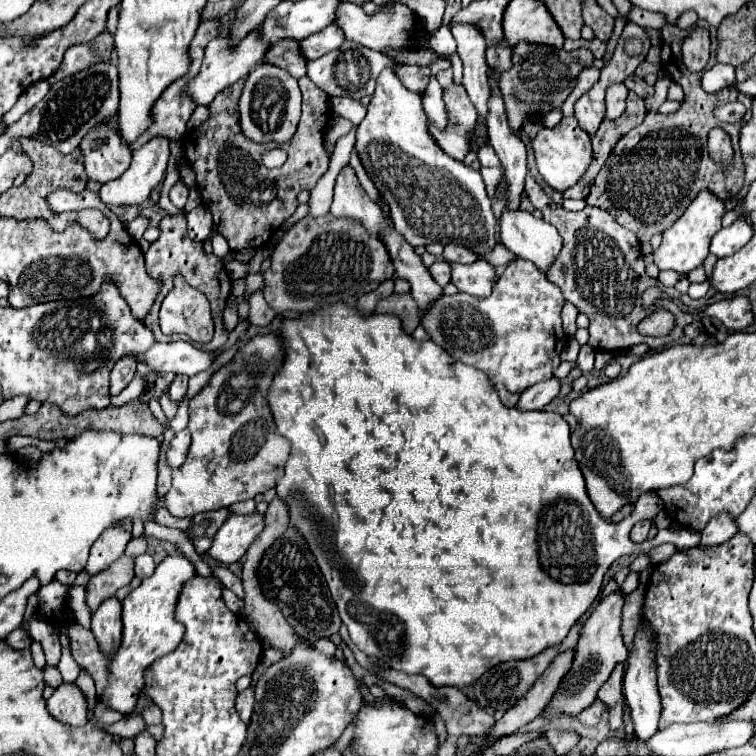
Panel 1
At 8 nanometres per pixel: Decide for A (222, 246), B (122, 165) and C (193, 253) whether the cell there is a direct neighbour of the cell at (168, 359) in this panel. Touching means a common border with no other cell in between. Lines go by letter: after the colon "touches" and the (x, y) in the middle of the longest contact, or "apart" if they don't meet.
A: apart
B: apart
C: touches (208, 349)

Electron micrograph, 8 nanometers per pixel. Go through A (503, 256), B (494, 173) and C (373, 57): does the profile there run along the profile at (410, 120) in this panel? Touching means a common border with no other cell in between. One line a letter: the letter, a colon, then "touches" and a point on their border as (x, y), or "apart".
A: touches (490, 251)
B: touches (485, 185)
C: touches (378, 77)

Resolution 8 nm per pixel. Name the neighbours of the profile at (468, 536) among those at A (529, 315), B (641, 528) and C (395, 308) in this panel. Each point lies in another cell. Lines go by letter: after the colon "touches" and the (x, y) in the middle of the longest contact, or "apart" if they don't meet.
A: touches (460, 362)
B: touches (631, 530)
C: touches (397, 317)

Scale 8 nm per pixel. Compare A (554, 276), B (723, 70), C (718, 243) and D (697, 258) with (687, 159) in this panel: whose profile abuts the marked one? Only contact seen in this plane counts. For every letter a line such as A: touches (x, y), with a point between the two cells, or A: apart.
A: touches (616, 221)
B: touches (716, 91)
C: apart
D: touches (690, 203)

